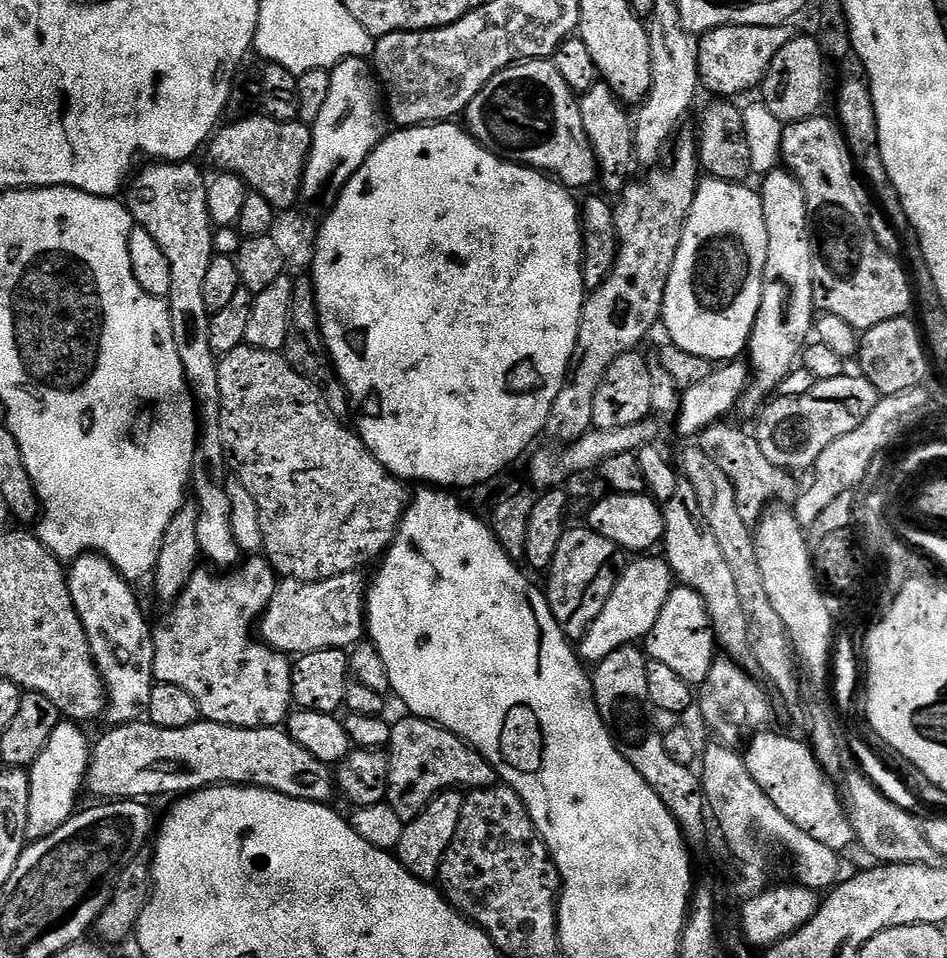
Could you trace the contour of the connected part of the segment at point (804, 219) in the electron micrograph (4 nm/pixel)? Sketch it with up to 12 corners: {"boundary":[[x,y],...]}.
{"boundary":[[787,170],[758,195],[768,253],[746,349],[763,405],[814,332],[814,237]]}

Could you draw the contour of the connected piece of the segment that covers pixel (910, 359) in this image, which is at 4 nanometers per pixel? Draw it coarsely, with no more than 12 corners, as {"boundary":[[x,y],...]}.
{"boundary":[[911,315],[860,336],[859,375],[881,396],[921,387],[930,353]]}

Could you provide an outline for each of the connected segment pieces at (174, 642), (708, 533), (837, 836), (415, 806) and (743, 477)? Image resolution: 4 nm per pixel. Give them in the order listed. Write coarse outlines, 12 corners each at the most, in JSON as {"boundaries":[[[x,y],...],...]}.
{"boundaries":[[[196,570],[152,634],[153,677],[201,717],[281,727],[293,661],[254,635],[278,574]],[[698,494],[663,505],[662,556],[702,598],[719,651],[751,661],[734,573]],[[761,730],[743,759],[795,826],[844,854],[854,835],[811,743]],[[431,720],[392,724],[386,803],[413,820],[494,766]],[[711,424],[698,447],[734,486],[738,515],[756,522],[802,484],[774,466],[755,435]]]}

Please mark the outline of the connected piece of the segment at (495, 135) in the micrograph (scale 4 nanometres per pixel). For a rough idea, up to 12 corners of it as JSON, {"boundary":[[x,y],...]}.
{"boundary":[[551,59],[521,60],[462,120],[502,160],[569,190],[597,183],[580,101]]}

